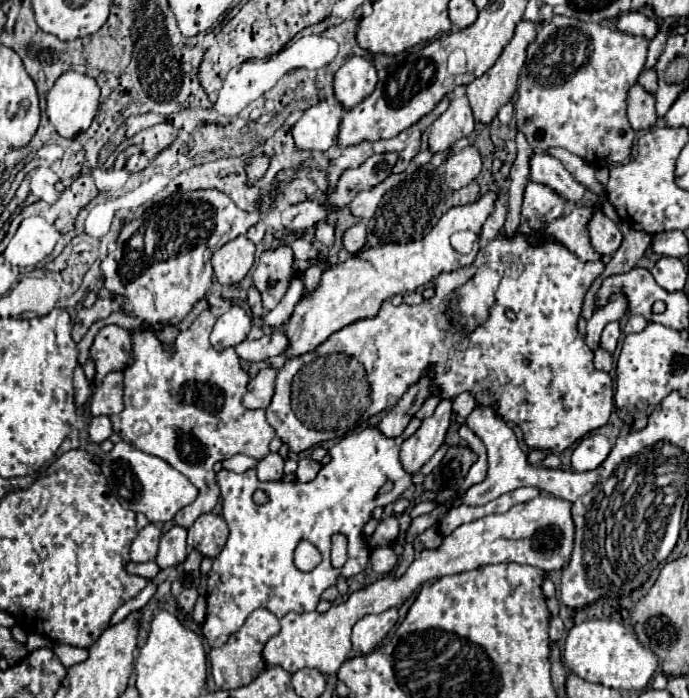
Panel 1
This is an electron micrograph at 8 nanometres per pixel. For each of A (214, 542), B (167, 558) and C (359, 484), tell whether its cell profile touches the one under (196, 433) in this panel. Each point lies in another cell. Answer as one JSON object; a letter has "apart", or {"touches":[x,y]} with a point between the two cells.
{"A":{"touches":[197,518]},"B":{"touches":[179,525]},"C":{"touches":[217,485]}}

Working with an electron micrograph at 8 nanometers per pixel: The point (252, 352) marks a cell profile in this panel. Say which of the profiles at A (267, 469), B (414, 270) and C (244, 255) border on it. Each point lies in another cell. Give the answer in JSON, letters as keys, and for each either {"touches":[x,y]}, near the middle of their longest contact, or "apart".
{"A":"apart","B":{"touches":[287,340]},"C":"apart"}

